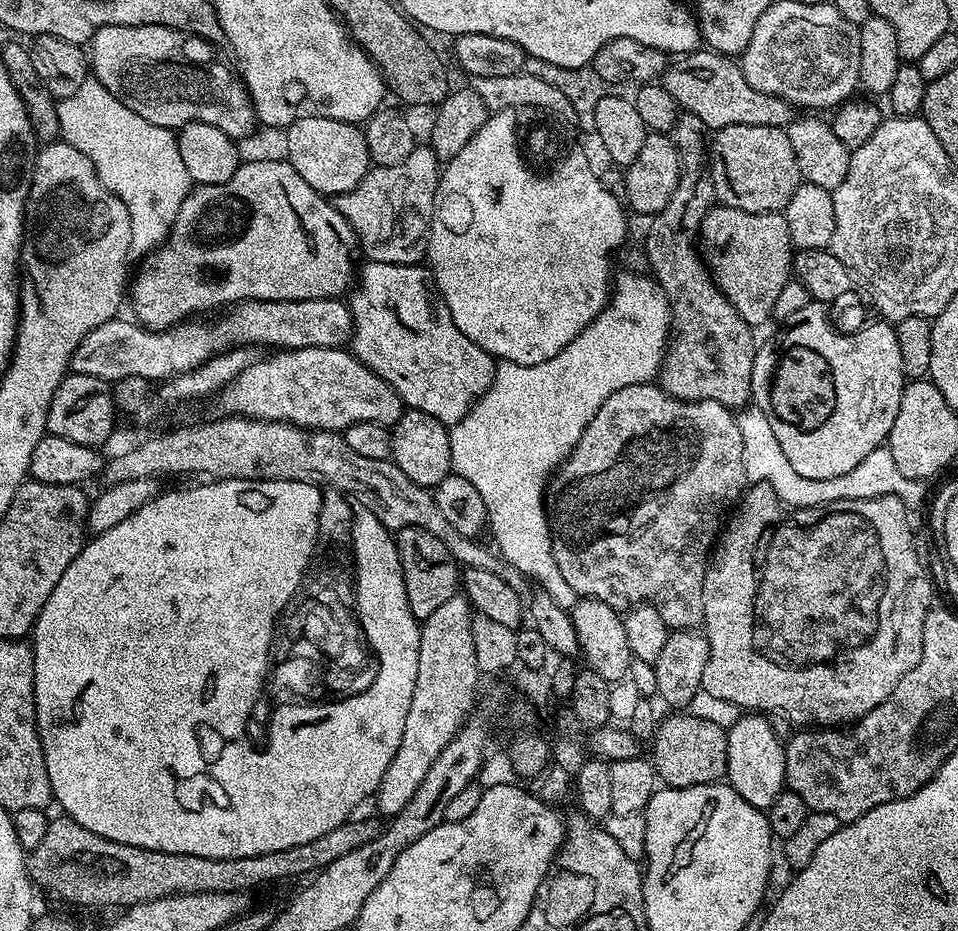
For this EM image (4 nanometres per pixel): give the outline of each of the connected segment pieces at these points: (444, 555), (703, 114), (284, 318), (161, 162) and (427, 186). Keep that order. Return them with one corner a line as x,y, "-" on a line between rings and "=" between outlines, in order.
406,526
399,529
394,536
398,558
402,562
402,578
406,582
406,598
410,602
410,610
414,618
424,621
438,610
451,596
457,595
462,584
462,568
456,559
446,550
446,546
430,534
430,530
422,530
418,526
=
697,50
673,59
664,69
662,83
665,90
676,99
677,105
683,111
698,114
708,130
719,130
726,126
784,128
794,118
793,105
774,94
762,94
762,90
754,90
754,86
746,82
739,63
720,52
=
340,298
250,300
229,312
232,313
214,324
182,322
163,332
154,332
131,319
102,322
102,326
90,330
90,334
78,342
71,371
109,382
130,378
133,374
150,382
162,382
192,372
229,350
248,346
244,344
269,344
272,350
339,348
349,343
352,334
352,310
=
94,78
84,81
78,91
70,98
59,101
58,126
60,140
74,146
78,154
86,154
106,190
114,193
126,206
126,214
130,214
130,253
133,257
143,258
154,248
163,244
168,231
172,229
174,218
182,206
182,202
192,191
194,185
190,174
186,174
186,166
182,163
182,154
178,154
177,133
170,128
154,126
154,122
146,122
146,118
138,118
134,110
130,110
106,86
102,86
=
417,146
402,162
394,166
381,164
369,167
364,180
354,190
343,192
335,197
334,203
338,214
350,222
358,241
358,248
365,257
374,262
387,264
420,264
428,255
428,235
432,225
432,215
436,205
436,191
442,171
441,161
428,146

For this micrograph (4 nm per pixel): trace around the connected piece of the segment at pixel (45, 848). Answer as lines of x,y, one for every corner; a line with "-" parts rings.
60,814
49,819
46,826
46,835
42,838
42,842
38,842
36,849
27,853
28,876
31,878
33,885
37,889
49,888
54,895
60,900
65,900
68,904
85,904
88,908
112,908
115,904
119,906
131,906
141,904
147,900
154,898
166,898
167,896
181,896
182,894
198,894
199,892
248,892
252,888
260,888
263,884
272,884
275,880
296,880
299,876
307,877
309,874
321,872
326,866
330,866
330,862
338,862
338,858
342,858
342,854
350,854
350,850
358,850
358,846
366,846
366,842
374,842
374,838
378,838
382,831
382,824
379,819
376,820
356,820
357,818
349,818
344,823
334,826
334,830
330,830
330,834
322,834
322,838
314,838
311,842
302,842
302,846
290,846
290,850
270,850
270,854
254,854
246,858
222,858
221,860
211,860
210,858
198,858
197,856
187,856
186,854
166,854
165,852
155,852
154,850
146,850
145,848
135,848
134,846
126,846
122,842
110,842
110,838
102,838
102,834
94,834
94,830
86,830
82,826
78,826
78,822
71,820
69,816

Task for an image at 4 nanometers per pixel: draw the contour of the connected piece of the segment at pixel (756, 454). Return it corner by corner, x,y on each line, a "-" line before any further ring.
748,406
736,416
738,434
742,434
742,454
746,462
746,474
749,481
756,486
769,484
777,501
789,509
813,508
819,504
829,504
839,500
861,500
862,498
878,498
879,496
897,496
909,510
916,510
926,500
926,490
918,490
912,486
910,478
898,470
894,462
894,454
890,454
887,446
870,450
854,470
846,474
838,474
838,478
802,478
794,466
790,466
786,454
782,454
782,446
778,446
778,438
774,438
774,430
770,430
770,422
766,422
766,414
755,406

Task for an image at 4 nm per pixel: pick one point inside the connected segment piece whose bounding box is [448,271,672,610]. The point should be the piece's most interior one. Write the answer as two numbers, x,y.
514,437

